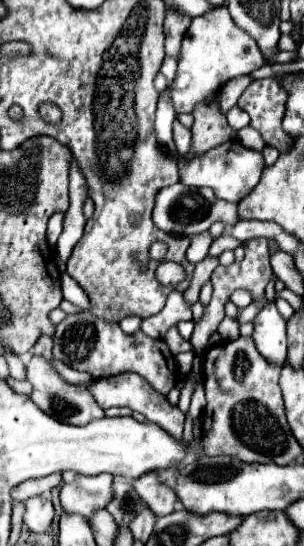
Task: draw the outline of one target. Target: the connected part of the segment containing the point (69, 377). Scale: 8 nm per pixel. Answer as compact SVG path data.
M54 362L54 366L56 366L58 374L60 374L66 382L70 382L70 384L82 384L82 386L88 386L88 382L94 382L94 380L96 380L96 378L90 376L88 372L76 372L76 370L72 370L70 366L60 364L60 362Z

